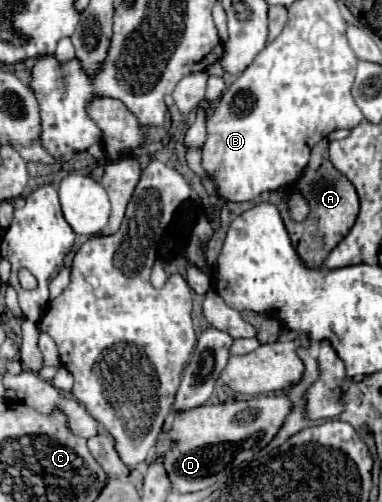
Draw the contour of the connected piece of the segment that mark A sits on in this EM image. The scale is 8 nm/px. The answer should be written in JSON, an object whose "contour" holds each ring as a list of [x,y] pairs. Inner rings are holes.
{"contour":[[[320,141],[312,149],[310,163],[304,169],[304,173],[300,175],[300,181],[296,181],[292,187],[270,191],[268,193],[268,201],[278,207],[280,215],[284,219],[284,225],[286,225],[286,229],[290,233],[292,245],[294,245],[294,249],[298,251],[298,255],[302,257],[302,261],[308,267],[320,267],[322,265],[322,261],[326,259],[326,255],[348,235],[348,229],[354,225],[356,215],[358,215],[358,195],[356,195],[356,189],[328,161],[328,141]],[[294,191],[300,191],[302,197],[306,201],[310,201],[310,217],[306,217],[302,223],[294,221],[290,217],[288,199],[290,199],[290,193],[294,193]]]}

